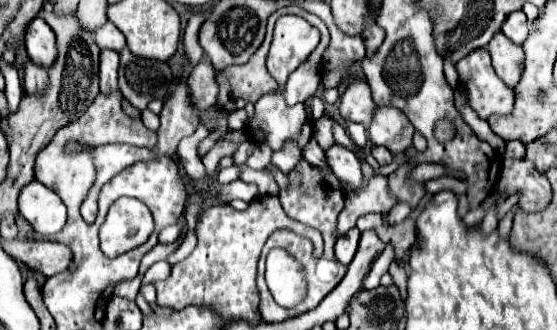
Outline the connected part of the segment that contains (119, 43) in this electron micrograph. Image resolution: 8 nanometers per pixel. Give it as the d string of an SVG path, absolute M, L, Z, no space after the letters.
M107 21L103 27L97 27L93 33L95 33L95 43L99 45L99 49L121 51L125 47L123 33L111 21Z

